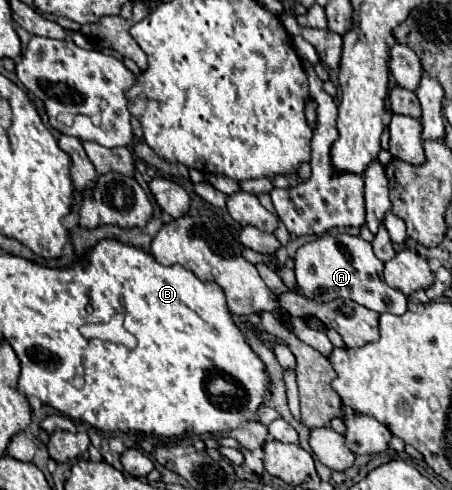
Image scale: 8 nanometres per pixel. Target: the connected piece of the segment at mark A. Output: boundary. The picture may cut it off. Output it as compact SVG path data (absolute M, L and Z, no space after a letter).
M322 236L316 238L296 252L296 280L310 300L334 300L334 298L350 298L360 306L366 306L374 312L390 312L390 314L404 314L408 298L392 290L384 282L384 262L376 258L372 244L362 240L360 236Z

